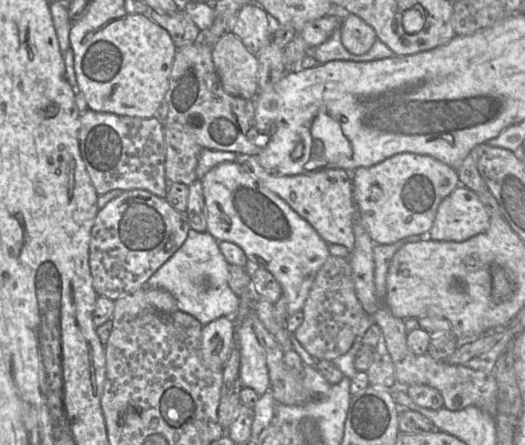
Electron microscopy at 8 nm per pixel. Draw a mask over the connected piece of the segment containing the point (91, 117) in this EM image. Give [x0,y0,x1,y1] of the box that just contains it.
[79,109,169,197]

